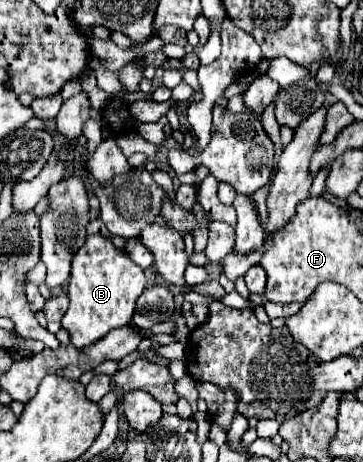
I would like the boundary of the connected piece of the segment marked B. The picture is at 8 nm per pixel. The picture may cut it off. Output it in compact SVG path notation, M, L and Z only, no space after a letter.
M86 235L84 245L78 249L78 253L72 259L72 273L68 279L68 297L70 297L70 307L62 317L62 327L70 331L74 347L82 349L86 345L92 345L100 337L104 337L110 329L124 327L132 321L134 305L136 299L142 295L146 287L146 275L140 265L136 265L124 251L116 249L108 239L102 235Z

